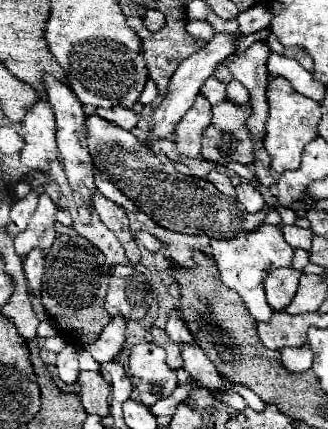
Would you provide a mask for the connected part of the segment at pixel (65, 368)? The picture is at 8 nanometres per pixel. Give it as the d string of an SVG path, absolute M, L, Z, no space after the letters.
M67 345L59 355L57 355L57 369L59 377L65 383L75 383L79 375L79 365L77 365L77 347Z

